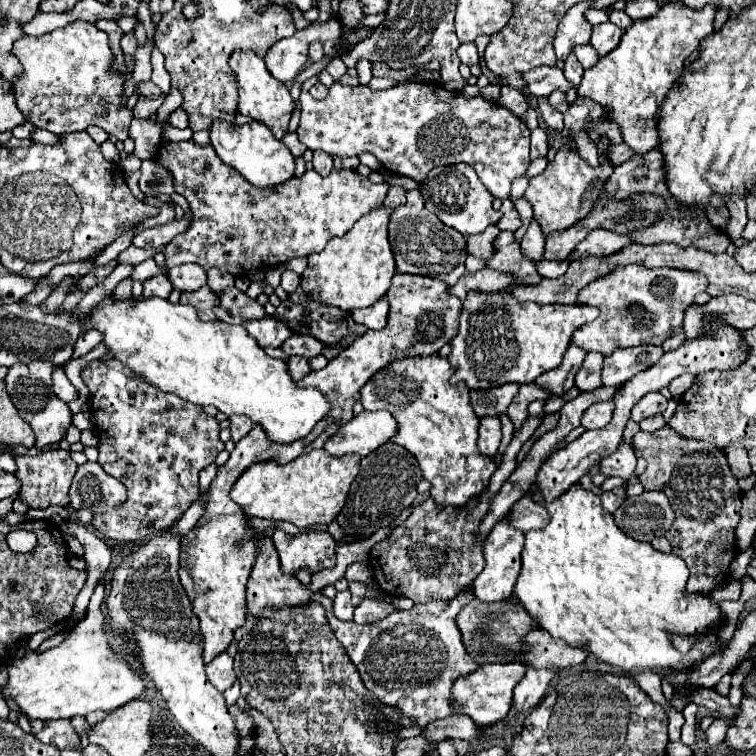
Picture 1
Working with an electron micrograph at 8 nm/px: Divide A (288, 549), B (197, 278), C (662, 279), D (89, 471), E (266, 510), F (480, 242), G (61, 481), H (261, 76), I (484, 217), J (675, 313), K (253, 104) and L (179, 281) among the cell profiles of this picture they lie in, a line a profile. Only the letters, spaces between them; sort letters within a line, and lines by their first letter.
A
B L
C J
D
E
F
G
H K
I

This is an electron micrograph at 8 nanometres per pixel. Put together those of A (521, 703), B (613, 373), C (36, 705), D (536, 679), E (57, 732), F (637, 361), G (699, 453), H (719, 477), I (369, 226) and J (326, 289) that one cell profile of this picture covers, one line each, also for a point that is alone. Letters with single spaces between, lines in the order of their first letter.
A D
B F
C
E
G H
I J

